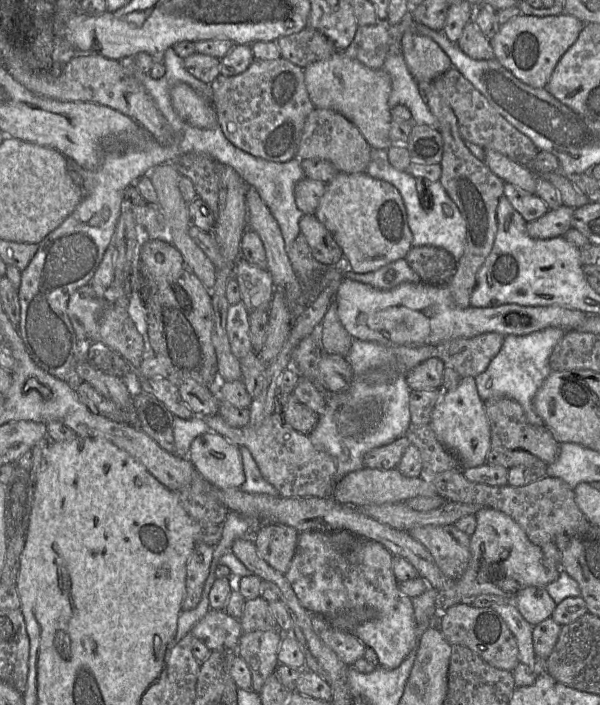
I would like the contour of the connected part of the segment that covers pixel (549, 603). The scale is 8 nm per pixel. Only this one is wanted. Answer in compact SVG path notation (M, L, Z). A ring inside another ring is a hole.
M536 586L519 591L513 597L513 602L525 620L533 626L551 618L557 605L546 588Z

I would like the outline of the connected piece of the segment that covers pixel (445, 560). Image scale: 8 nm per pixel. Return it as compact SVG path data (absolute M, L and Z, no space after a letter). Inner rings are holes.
M454 524L421 526L408 533L430 552L444 575L457 580L464 574L471 559L468 534Z

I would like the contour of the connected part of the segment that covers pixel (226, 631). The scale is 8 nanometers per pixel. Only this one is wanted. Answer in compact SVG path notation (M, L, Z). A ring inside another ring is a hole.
M210 608L192 627L191 633L210 651L234 651L243 631L238 619L223 610Z

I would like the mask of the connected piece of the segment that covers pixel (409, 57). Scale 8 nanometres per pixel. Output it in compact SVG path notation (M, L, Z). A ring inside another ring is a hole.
M413 31L401 36L400 51L416 80L434 80L452 67L449 56L435 40Z

